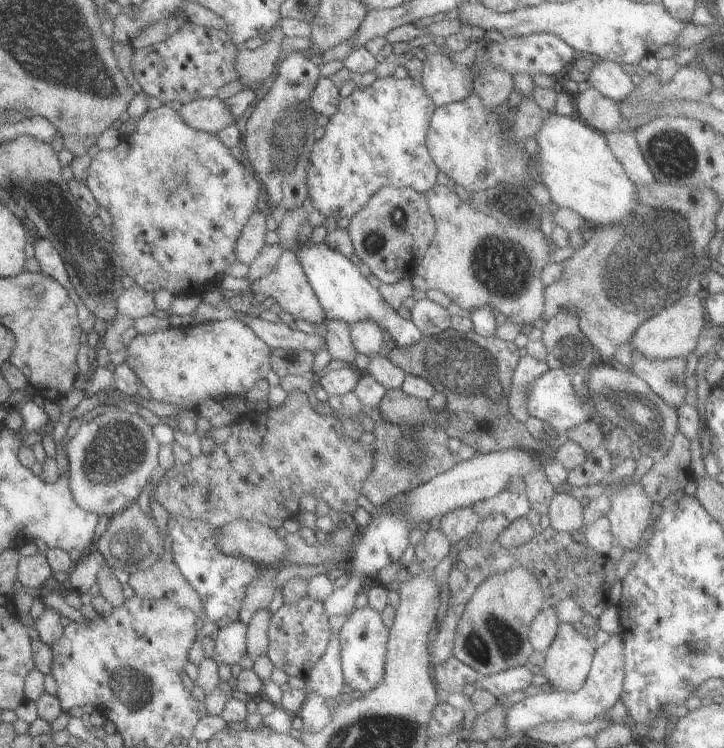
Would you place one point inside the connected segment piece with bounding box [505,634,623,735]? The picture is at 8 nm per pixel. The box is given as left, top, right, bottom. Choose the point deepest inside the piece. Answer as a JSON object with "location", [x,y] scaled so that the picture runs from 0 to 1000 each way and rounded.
{"location":[829,924]}

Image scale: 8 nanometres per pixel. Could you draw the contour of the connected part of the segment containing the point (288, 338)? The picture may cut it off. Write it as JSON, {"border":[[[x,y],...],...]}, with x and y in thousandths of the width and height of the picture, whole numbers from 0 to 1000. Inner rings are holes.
{"border":[[[323,418],[323,426],[341,433],[354,452],[358,452],[372,467],[420,467],[436,472],[448,467],[448,452],[438,447],[420,447],[405,434],[387,430],[369,430],[363,421],[349,421],[347,425],[338,418]]]}

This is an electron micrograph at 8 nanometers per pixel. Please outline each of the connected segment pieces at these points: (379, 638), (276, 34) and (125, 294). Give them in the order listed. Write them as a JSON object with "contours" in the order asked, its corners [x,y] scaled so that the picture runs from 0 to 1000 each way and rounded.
{"contours":[[[[510,810],[489,813],[474,832],[467,846],[468,882],[474,913],[499,926],[512,924],[529,906],[529,890],[533,877],[536,841],[525,829],[525,820]]],[[[380,32],[369,45],[372,53],[362,56],[355,66],[330,67],[325,72],[326,96],[336,116],[359,115],[377,96],[384,78],[392,74],[387,59],[394,49],[385,32]]],[[[186,380],[178,385],[170,385],[156,406],[162,421],[184,428],[193,424],[204,424],[204,420],[211,421],[215,414],[210,390],[196,388]]]]}

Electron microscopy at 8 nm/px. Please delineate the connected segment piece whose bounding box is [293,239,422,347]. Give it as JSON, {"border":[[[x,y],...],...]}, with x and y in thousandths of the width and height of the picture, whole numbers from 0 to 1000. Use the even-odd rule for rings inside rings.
{"border":[[[428,320],[410,324],[410,332],[405,337],[410,342],[427,385],[446,414],[448,424],[474,428],[479,433],[493,428],[512,428],[526,441],[537,445],[547,464],[573,461],[583,452],[566,428],[557,428],[546,414],[540,414],[526,401],[521,388],[511,382],[482,344],[474,342],[463,332],[454,332],[449,324],[432,326]]]}

